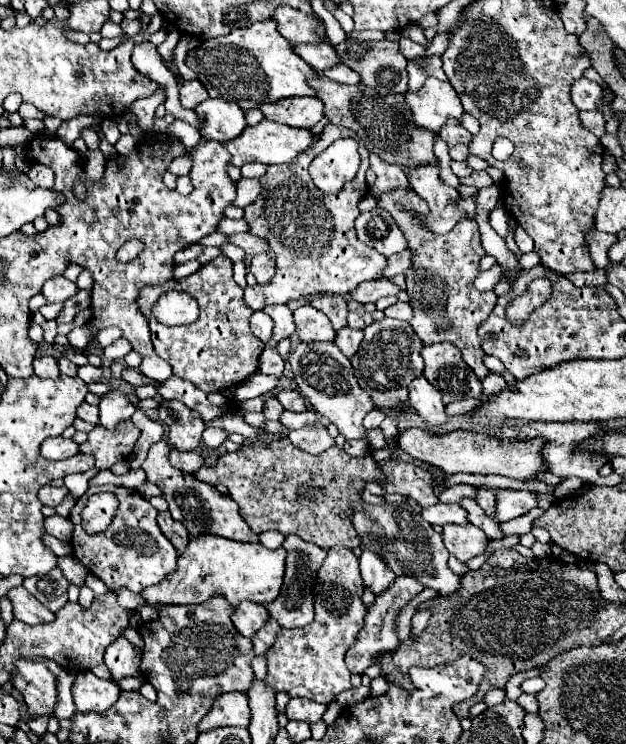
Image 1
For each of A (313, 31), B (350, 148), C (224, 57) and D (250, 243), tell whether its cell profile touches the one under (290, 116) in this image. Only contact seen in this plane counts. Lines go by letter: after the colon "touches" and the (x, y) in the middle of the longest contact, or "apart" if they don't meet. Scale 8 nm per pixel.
A: apart
B: apart
C: touches (285, 97)
D: apart

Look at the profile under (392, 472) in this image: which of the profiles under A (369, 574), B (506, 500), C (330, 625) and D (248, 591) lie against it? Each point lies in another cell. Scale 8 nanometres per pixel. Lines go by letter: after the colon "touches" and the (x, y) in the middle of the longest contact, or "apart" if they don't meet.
A: apart
B: apart
C: apart
D: apart

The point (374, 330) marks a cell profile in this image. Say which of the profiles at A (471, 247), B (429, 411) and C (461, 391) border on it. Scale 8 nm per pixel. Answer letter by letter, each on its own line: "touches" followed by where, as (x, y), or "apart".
A: touches (416, 334)
B: touches (408, 386)
C: touches (422, 359)

